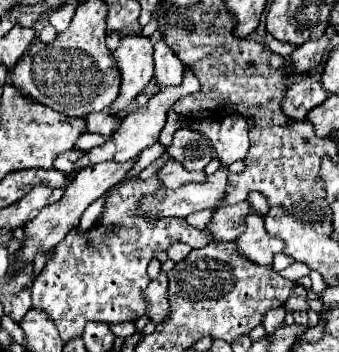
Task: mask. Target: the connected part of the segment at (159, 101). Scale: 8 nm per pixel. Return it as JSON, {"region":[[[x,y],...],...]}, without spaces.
{"region":[[[185,69],[185,75],[183,75],[183,83],[179,87],[163,87],[159,93],[155,93],[149,103],[145,107],[137,107],[137,109],[131,109],[119,123],[119,131],[115,131],[115,135],[109,137],[109,141],[105,141],[103,145],[99,147],[93,147],[89,149],[77,163],[75,163],[75,171],[81,171],[83,167],[91,167],[91,165],[97,165],[101,161],[117,161],[117,163],[123,163],[123,161],[131,161],[135,159],[145,147],[151,147],[153,143],[157,143],[159,139],[159,133],[165,125],[165,119],[167,119],[167,111],[169,107],[173,107],[173,103],[183,97],[183,95],[189,95],[193,91],[199,91],[199,81],[195,79],[195,75]]]}

